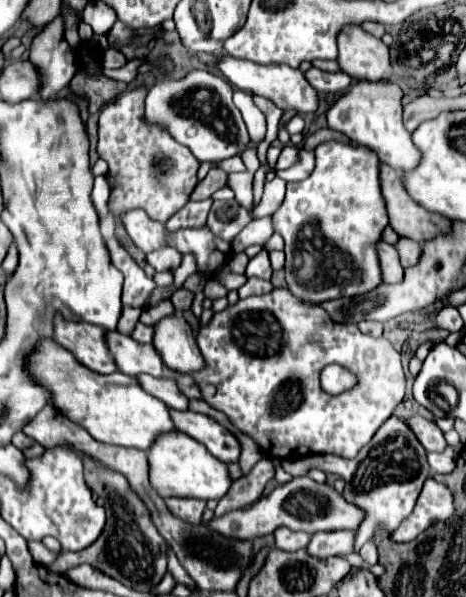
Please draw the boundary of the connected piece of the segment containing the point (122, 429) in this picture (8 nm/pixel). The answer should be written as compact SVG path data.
M43 337L39 347L35 347L31 357L27 357L27 373L51 393L51 403L59 409L59 413L85 427L103 443L147 451L159 433L175 429L167 405L145 393L133 377L121 371L109 375L95 373L81 365L67 349L47 337Z

